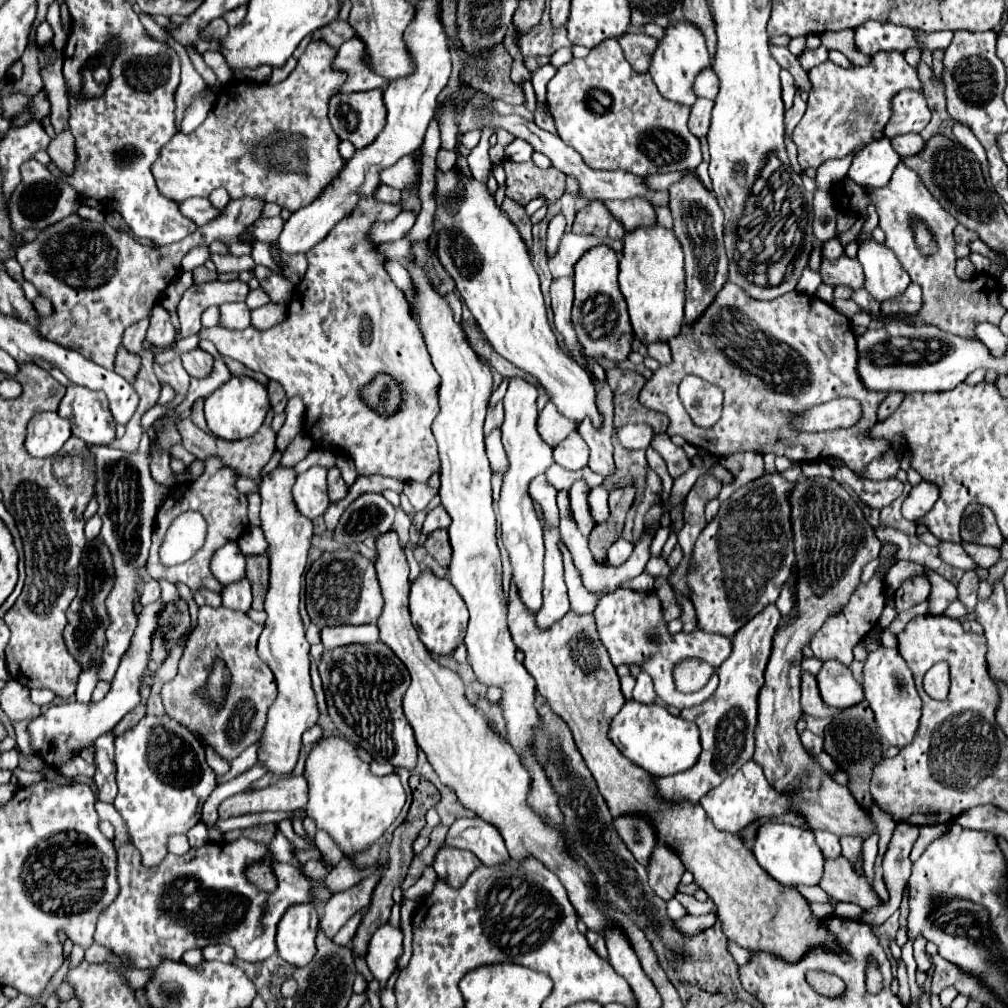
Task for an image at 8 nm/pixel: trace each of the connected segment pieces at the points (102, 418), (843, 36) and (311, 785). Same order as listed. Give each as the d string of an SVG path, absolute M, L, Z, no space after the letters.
M68 383L68 391L58 407L58 415L70 421L72 435L82 439L86 445L108 445L114 441L116 425L102 391Z
M830 31L820 35L822 45L828 49L838 49L842 51L854 65L866 65L870 63L870 57L854 49L854 31Z
M336 737L320 739L320 743L312 749L312 753L306 759L304 775L306 775L306 781L308 781L306 815L310 819L314 819L316 827L320 831L326 831L332 837L332 841L340 847L340 851L350 859L364 853L366 849L370 849L386 833L386 829L400 815L404 801L406 801L406 793L404 793L404 787L402 787L398 775L396 773L384 775L384 777L372 775L370 769L368 769L368 763L364 763L358 757L356 747L350 745L344 739L336 739Z

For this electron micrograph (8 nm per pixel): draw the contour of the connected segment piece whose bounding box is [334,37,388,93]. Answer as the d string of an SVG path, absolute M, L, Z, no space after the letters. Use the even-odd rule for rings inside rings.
M352 37L338 49L334 67L348 71L348 81L344 83L340 93L380 89L388 83L382 75L376 75L376 71L372 71L368 57L366 57L364 41L360 37Z

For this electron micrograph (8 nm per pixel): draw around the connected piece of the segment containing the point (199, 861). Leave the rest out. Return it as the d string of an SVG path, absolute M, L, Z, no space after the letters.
M240 837L236 841L226 843L206 843L198 849L190 849L186 855L168 855L158 867L146 869L140 863L140 853L130 845L122 845L118 849L118 883L120 883L120 895L110 903L108 909L102 911L98 917L94 943L112 949L116 955L124 955L130 961L132 969L148 969L154 967L162 957L170 957L174 961L180 961L182 955L188 949L202 949L206 945L226 943L232 945L236 951L236 957L242 961L264 961L272 953L276 953L276 925L284 911L292 903L312 903L310 895L310 881L302 875L300 869L284 863L274 863L274 873L278 877L278 889L272 895L266 895L264 891L256 889L246 877L246 867L268 855L268 847Z

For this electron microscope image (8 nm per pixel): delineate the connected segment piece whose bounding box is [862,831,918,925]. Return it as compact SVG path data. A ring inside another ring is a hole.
M898 831L890 845L888 845L888 853L884 855L884 875L886 875L886 885L888 885L888 893L890 893L890 901L886 905L882 905L880 909L870 909L864 913L862 921L864 923L874 923L880 925L884 923L894 911L898 911L902 895L904 895L904 887L906 887L906 879L910 877L910 851L912 845L918 837L918 831Z

